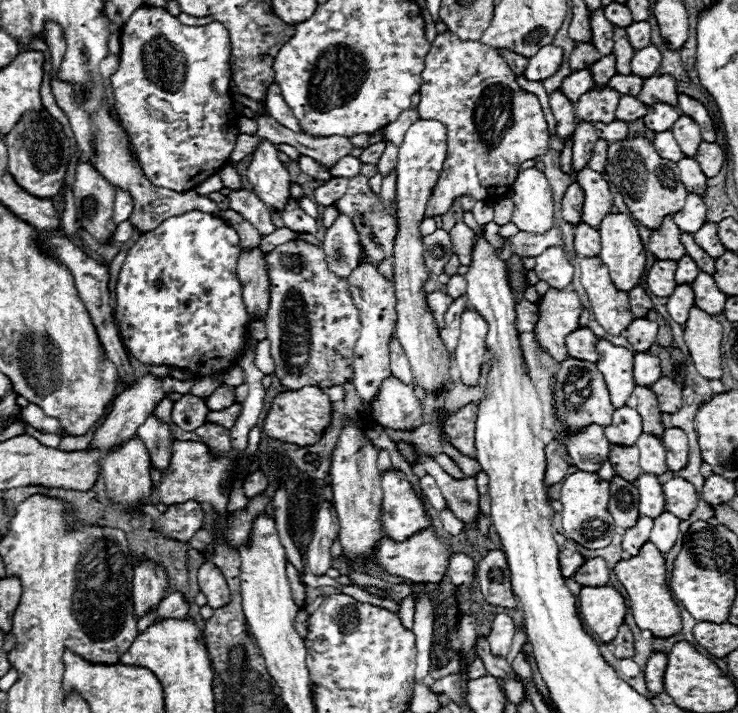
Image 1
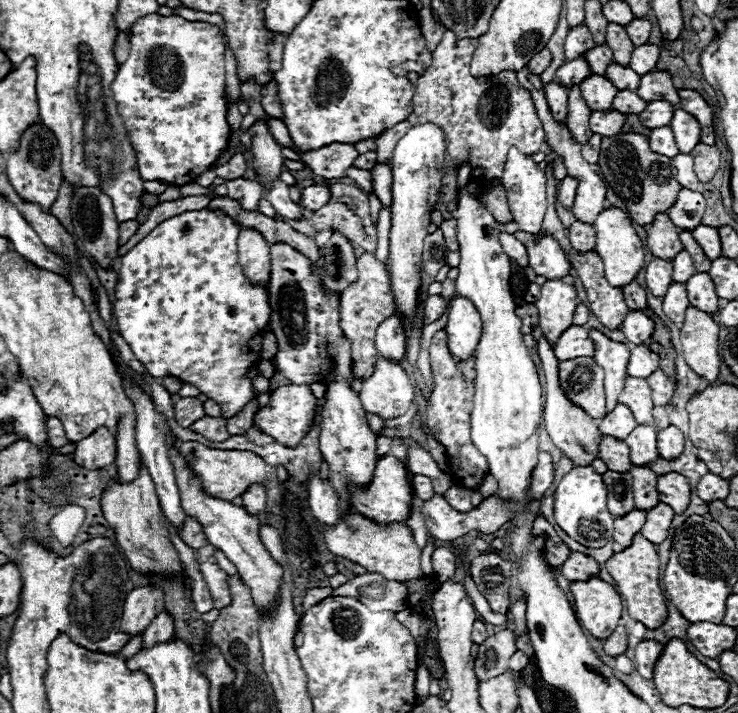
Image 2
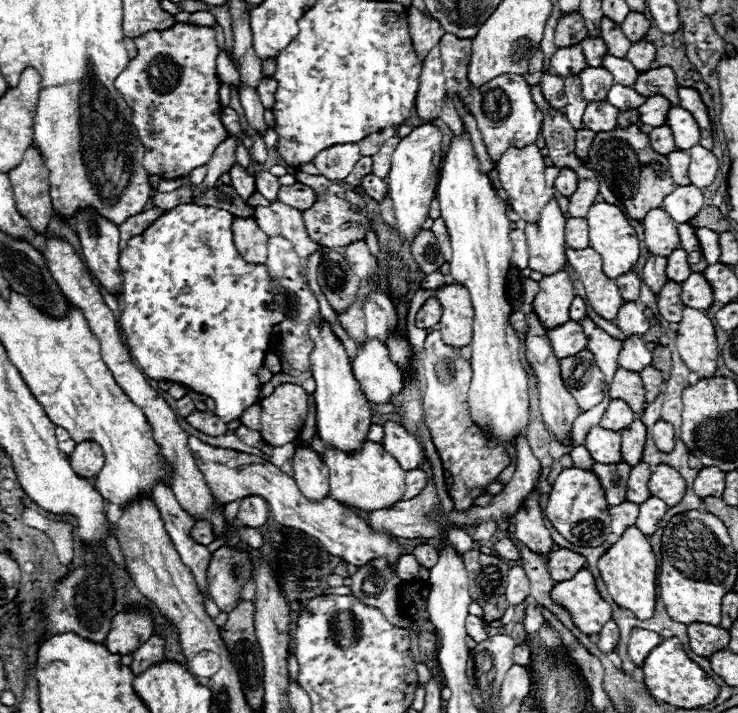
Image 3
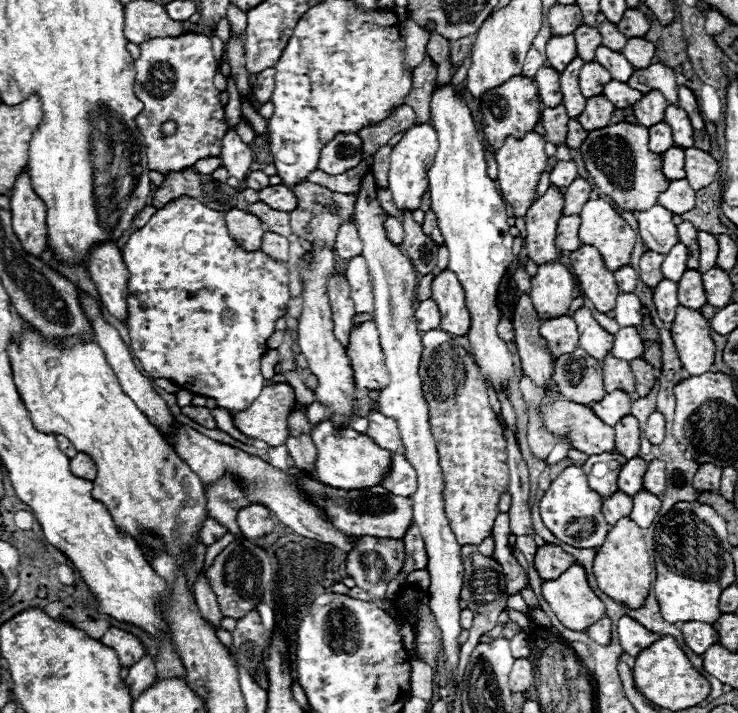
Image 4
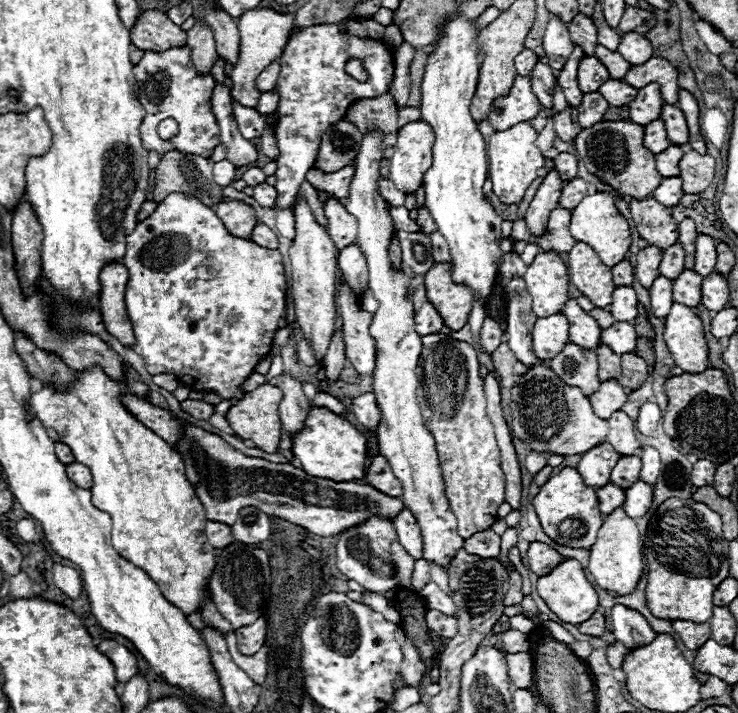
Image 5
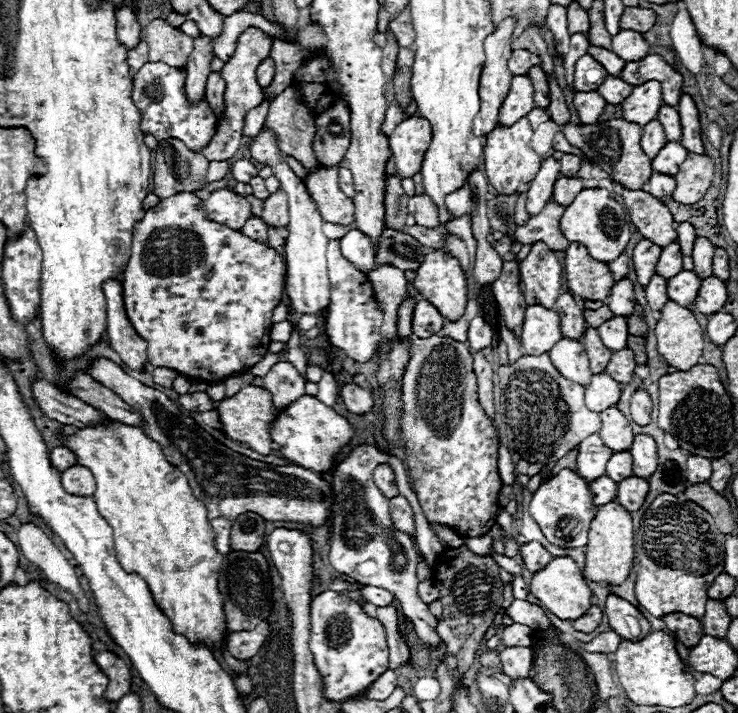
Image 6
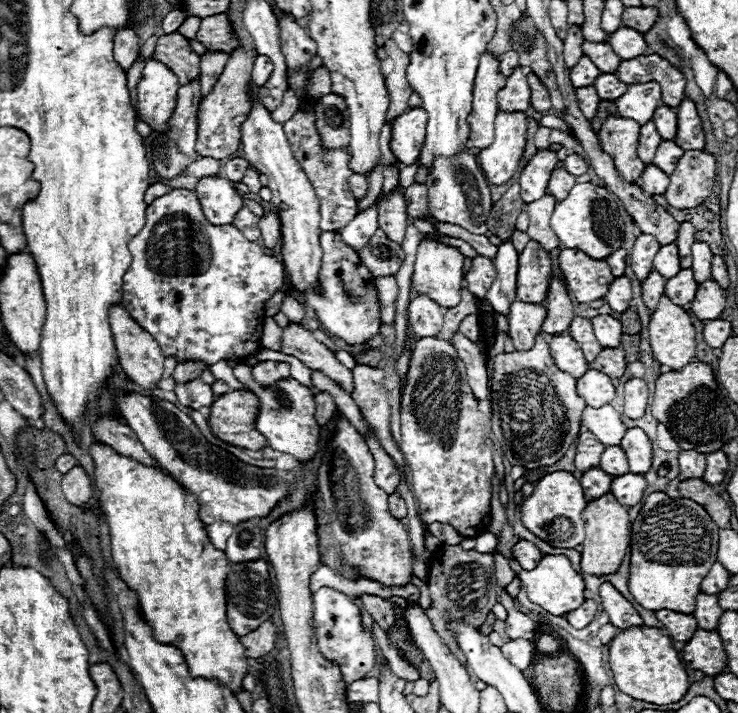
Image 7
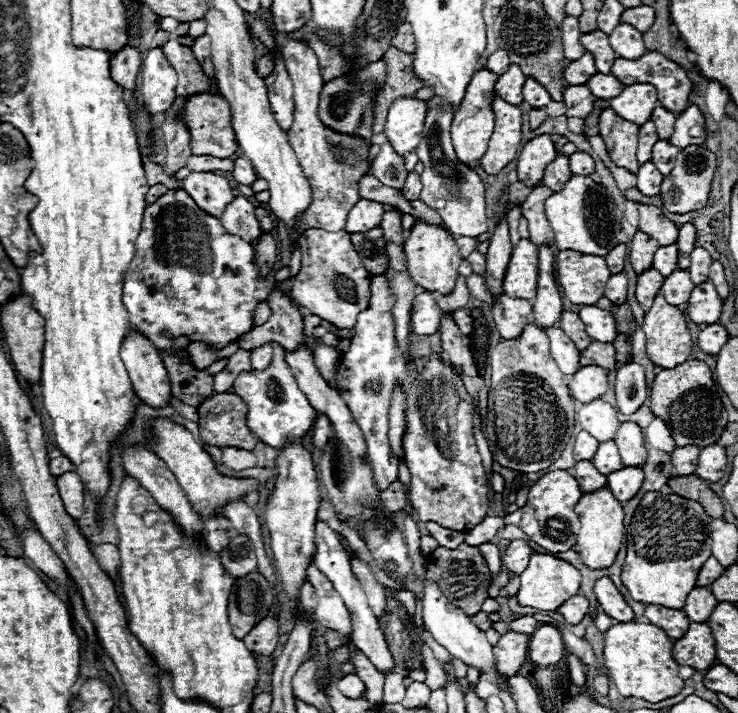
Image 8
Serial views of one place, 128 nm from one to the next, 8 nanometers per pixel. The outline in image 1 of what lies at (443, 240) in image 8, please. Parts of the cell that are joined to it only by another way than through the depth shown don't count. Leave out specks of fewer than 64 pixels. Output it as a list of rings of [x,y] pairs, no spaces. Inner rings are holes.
[[[464,310],[460,316],[460,338],[458,338],[458,346],[454,352],[454,364],[460,372],[460,378],[466,384],[476,384],[478,376],[480,376],[480,368],[482,364],[488,360],[488,352],[486,352],[486,332],[488,332],[488,324],[484,322],[484,318],[476,312],[476,310]]]

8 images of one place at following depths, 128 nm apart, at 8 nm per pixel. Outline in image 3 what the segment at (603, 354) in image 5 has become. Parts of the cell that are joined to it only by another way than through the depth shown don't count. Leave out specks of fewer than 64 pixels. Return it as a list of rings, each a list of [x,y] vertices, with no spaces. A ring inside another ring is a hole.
[[[620,366],[616,368],[616,374],[614,374],[610,390],[608,390],[608,394],[612,398],[622,398],[624,402],[628,402],[628,406],[634,412],[642,414],[644,402],[646,402],[644,392],[646,390],[644,390],[644,384],[642,384],[638,372],[628,372],[628,370],[620,368]]]

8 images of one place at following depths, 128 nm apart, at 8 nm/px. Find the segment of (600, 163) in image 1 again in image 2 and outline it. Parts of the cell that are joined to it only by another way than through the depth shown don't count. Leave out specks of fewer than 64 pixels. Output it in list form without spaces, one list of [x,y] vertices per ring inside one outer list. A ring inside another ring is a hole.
[[[594,134],[590,140],[588,140],[588,144],[582,144],[582,156],[584,156],[584,160],[588,160],[590,164],[596,164],[598,162],[598,156],[600,156],[600,140],[602,140],[602,136],[600,134]]]

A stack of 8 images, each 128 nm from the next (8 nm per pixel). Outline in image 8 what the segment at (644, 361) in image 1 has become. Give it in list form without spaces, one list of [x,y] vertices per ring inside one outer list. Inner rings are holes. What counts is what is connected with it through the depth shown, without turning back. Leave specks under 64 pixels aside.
[[[584,306],[578,316],[592,340],[612,342],[616,338],[616,322],[608,310],[602,310],[598,306]]]

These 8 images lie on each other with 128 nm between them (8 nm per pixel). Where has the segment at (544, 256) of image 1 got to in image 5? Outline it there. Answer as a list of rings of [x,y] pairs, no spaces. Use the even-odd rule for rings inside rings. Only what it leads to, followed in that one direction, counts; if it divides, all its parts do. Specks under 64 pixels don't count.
[[[550,170],[540,188],[536,190],[536,196],[532,198],[528,210],[526,210],[526,224],[530,228],[532,234],[542,234],[546,230],[546,222],[548,222],[548,214],[552,212],[552,208],[558,206],[558,198],[562,192],[562,180],[558,176],[556,170]]]

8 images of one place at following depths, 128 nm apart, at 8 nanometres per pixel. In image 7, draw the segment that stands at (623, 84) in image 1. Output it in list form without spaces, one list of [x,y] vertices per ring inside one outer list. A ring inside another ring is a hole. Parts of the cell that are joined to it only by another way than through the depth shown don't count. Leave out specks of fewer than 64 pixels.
[[[584,42],[582,48],[584,48],[584,54],[590,56],[592,62],[600,68],[600,72],[606,72],[606,74],[616,72],[616,68],[620,64],[620,58],[616,56],[616,52],[612,52],[612,46],[608,42],[604,42],[604,44]]]

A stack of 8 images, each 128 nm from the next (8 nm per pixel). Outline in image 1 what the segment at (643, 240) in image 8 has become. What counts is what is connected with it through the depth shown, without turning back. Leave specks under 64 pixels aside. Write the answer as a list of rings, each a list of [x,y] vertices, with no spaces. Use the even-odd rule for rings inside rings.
[[[656,260],[646,272],[646,286],[654,296],[668,298],[676,288],[676,262],[674,260]]]

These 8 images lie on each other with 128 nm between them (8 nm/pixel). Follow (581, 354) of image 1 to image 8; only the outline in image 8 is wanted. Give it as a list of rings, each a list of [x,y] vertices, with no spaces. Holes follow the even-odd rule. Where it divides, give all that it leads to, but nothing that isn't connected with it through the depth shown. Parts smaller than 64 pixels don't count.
[[[502,294],[500,298],[494,298],[492,306],[492,318],[502,338],[518,338],[522,328],[532,318],[532,306],[528,300],[510,298]]]

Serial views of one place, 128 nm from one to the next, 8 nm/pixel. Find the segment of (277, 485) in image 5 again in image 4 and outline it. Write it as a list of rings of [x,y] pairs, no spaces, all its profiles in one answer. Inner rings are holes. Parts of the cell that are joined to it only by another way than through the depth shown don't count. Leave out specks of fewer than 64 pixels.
[[[232,474],[220,476],[216,482],[204,486],[206,492],[206,510],[208,516],[218,520],[222,526],[226,526],[232,534],[240,536],[238,524],[236,524],[236,514],[240,508],[252,504],[240,486],[238,480],[234,480]],[[298,476],[300,488],[308,492],[312,504],[326,512],[328,520],[334,528],[344,532],[346,536],[376,536],[376,538],[402,538],[412,522],[412,502],[402,496],[392,496],[392,492],[382,486],[362,488],[362,490],[342,490],[322,484],[314,478]]]

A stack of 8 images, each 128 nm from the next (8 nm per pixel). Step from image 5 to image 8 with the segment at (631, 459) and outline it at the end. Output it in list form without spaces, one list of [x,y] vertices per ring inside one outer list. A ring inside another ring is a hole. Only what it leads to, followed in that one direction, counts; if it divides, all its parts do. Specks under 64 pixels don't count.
[[[614,440],[600,442],[600,446],[598,446],[598,450],[596,450],[594,458],[592,458],[592,464],[596,464],[596,468],[600,468],[600,472],[604,472],[604,474],[620,470],[624,466]]]

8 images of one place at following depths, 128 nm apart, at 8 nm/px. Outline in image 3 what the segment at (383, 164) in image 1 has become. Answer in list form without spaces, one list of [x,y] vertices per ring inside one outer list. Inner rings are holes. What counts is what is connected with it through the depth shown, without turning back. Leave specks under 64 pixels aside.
[[[388,198],[388,200],[384,200],[382,204],[380,204],[380,216],[382,216],[382,220],[392,228],[392,230],[396,230],[396,218],[394,218],[394,206],[392,206],[392,200]]]

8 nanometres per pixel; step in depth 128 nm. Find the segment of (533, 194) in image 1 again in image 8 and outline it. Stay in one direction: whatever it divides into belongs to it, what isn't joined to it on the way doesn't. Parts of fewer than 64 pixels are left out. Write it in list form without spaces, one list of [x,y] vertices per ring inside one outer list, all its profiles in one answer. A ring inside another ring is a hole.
[[[500,96],[492,100],[494,108],[494,132],[488,142],[486,154],[480,158],[480,166],[488,174],[498,174],[510,160],[516,158],[522,140],[522,112]]]

